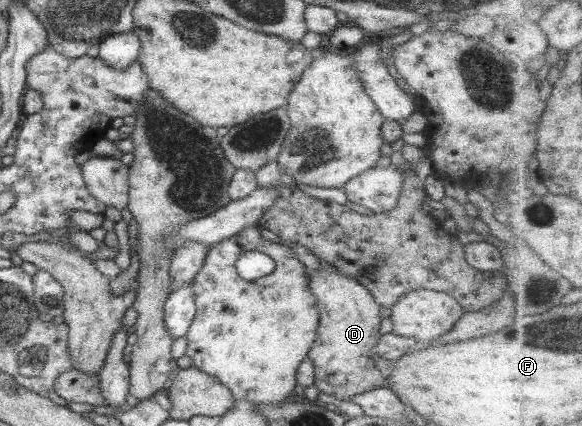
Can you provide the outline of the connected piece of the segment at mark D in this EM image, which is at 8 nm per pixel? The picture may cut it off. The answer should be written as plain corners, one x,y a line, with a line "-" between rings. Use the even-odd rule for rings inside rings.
321,267
309,272
308,288
315,298
320,315
317,337
307,357
313,363
315,386
318,390
339,400
349,401
357,394
386,386
387,380
384,371
377,369
374,363
377,357
373,348
382,338
379,333
382,318
380,314
381,306
375,302
371,292
368,292
367,288
358,284
357,281
341,276
339,272
325,271

